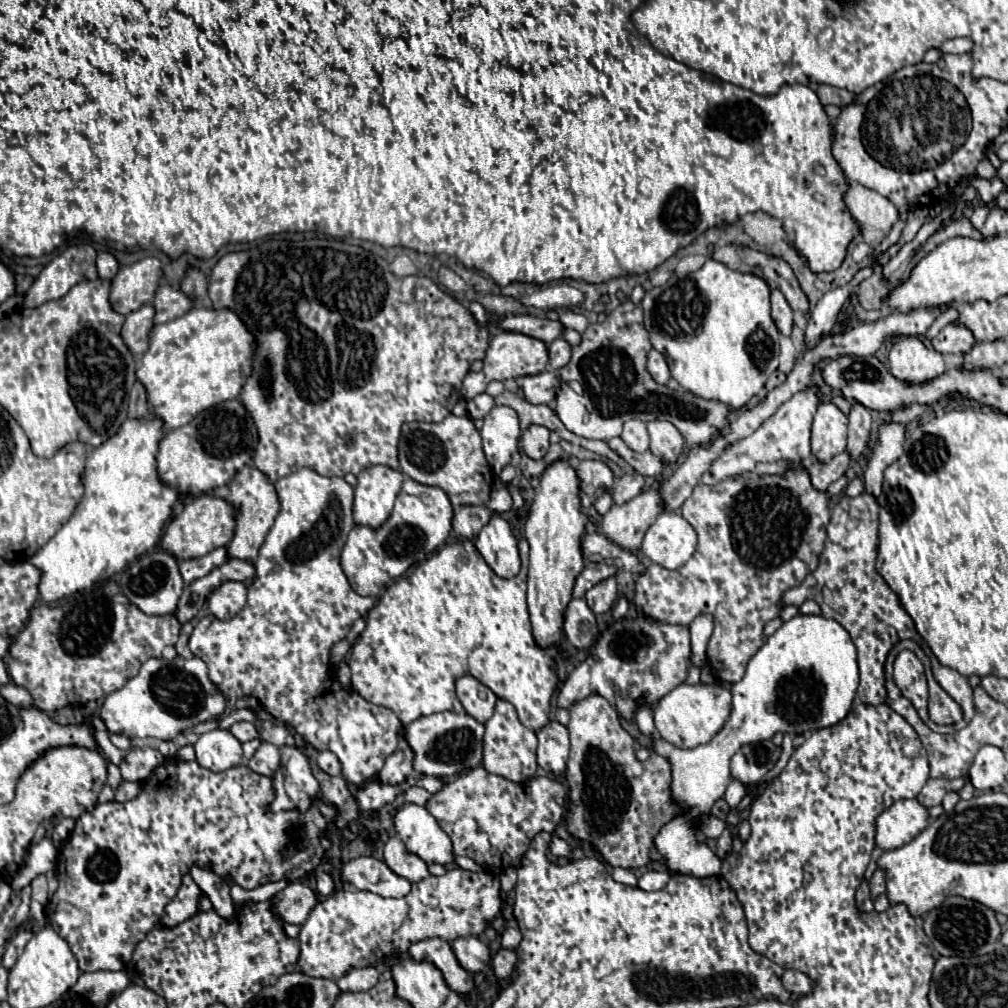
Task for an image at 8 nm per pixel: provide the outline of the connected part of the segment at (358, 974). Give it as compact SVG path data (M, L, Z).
M362 967L362 969L350 969L340 979L336 979L336 985L340 991L368 991L378 983L378 969L376 967Z

